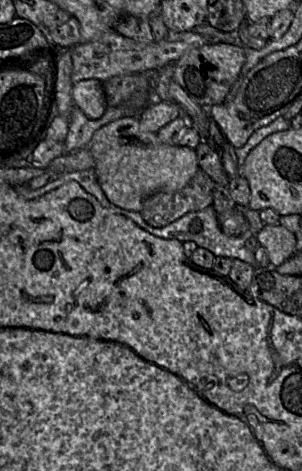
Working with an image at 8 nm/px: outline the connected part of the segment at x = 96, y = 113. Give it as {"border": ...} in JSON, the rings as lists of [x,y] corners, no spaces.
{"border":[[[97,79],[79,81],[72,86],[72,100],[90,120],[96,120],[104,114],[107,103],[103,82]]]}

